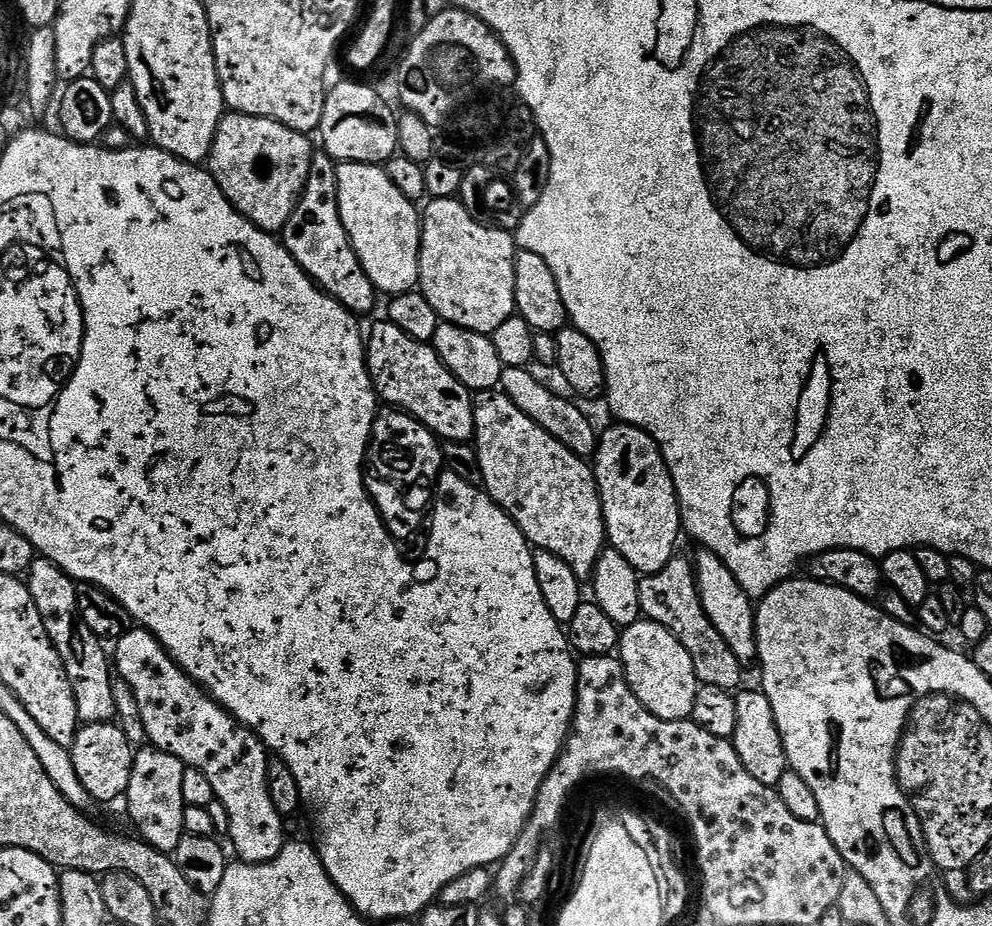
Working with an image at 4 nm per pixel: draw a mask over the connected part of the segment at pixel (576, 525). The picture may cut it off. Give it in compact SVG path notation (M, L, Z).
M502 390L477 392L472 405L474 406L474 426L476 427L474 447L478 454L478 462L482 466L482 478L484 479L482 487L484 491L488 493L490 499L499 508L504 508L506 514L510 514L510 518L520 527L529 544L535 546L541 552L549 552L558 558L562 558L562 562L566 562L566 566L570 566L570 570L574 570L576 576L581 578L591 577L592 572L596 569L598 558L604 553L606 533L604 531L604 511L600 505L600 491L596 488L596 478L589 461L583 456L575 456L566 446L562 446L562 442L558 442L558 438L554 438L546 430L542 430L542 426L535 424L526 414L522 414L522 410L518 410L518 406L514 406L512 399Z

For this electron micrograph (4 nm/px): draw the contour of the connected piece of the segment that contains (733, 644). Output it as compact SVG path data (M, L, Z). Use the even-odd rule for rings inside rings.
M700 550L700 553L694 556L694 567L698 594L706 618L710 618L714 630L722 634L722 639L726 642L726 646L730 646L734 658L742 662L755 661L758 657L758 638L756 637L756 608L753 597L748 596L746 590L742 590L742 586L738 586L738 578L730 574L730 566L726 566L726 562L718 558L718 554Z

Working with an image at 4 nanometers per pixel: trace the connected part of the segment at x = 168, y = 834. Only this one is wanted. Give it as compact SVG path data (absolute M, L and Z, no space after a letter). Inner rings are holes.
M144 746L133 755L130 786L126 793L128 816L137 828L139 839L160 852L175 853L184 831L185 802L182 798L182 774L186 765L174 754L166 754L151 746Z

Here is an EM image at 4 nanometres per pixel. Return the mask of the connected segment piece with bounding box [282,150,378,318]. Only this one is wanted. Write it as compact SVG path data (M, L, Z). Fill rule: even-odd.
M323 150L313 151L312 161L310 162L310 174L306 174L304 193L294 206L294 214L290 214L290 218L286 222L282 233L282 243L286 246L286 250L290 250L294 262L298 262L298 266L302 266L304 273L319 288L324 289L329 296L335 298L346 310L350 310L353 316L364 318L367 312L375 310L378 293L376 287L370 282L366 270L362 270L362 262L358 258L358 254L346 234L346 226L342 222L340 203L338 202L339 169L340 164L335 158L329 156L327 152Z

